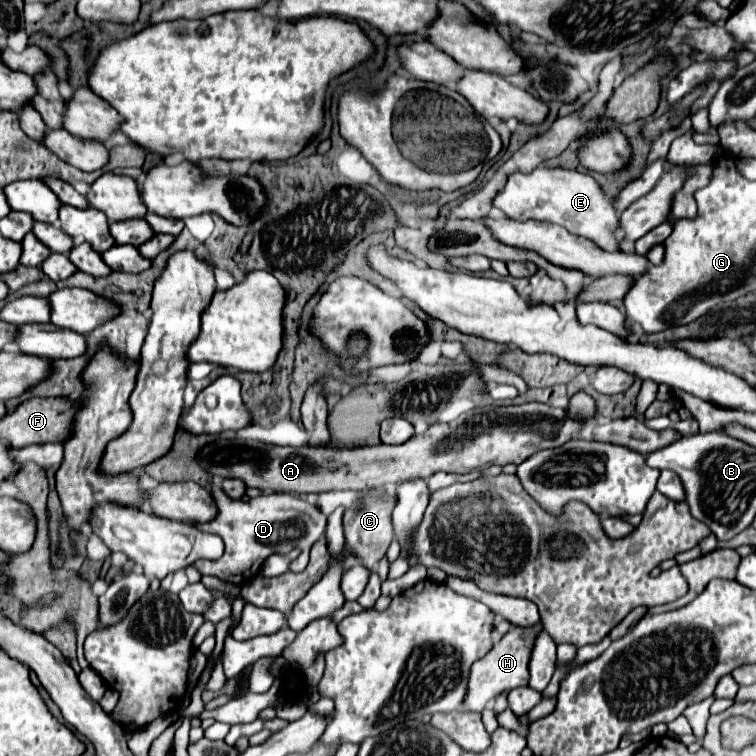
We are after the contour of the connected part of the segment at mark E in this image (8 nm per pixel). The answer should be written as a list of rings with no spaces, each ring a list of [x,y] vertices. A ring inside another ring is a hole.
[[[535,168],[531,174],[511,174],[505,188],[493,200],[495,208],[499,208],[505,216],[513,216],[513,220],[541,220],[563,226],[567,232],[593,240],[603,250],[621,250],[621,230],[619,230],[619,216],[613,206],[613,198],[609,198],[601,184],[591,174],[581,174],[577,170],[567,168]]]

